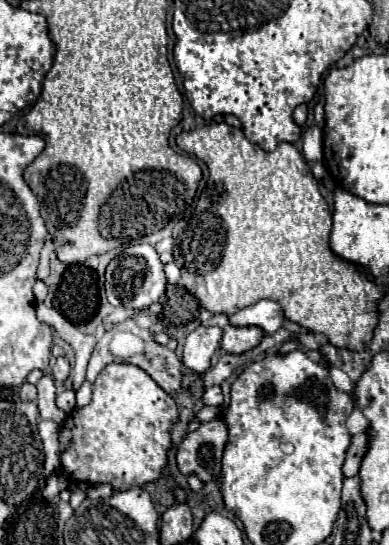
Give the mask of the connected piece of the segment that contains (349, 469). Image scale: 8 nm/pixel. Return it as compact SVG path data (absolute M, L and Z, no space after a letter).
M368 427L362 433L352 437L352 443L346 451L346 461L344 461L344 475L346 477L352 477L358 473L362 457L366 455L366 451L368 451Z

